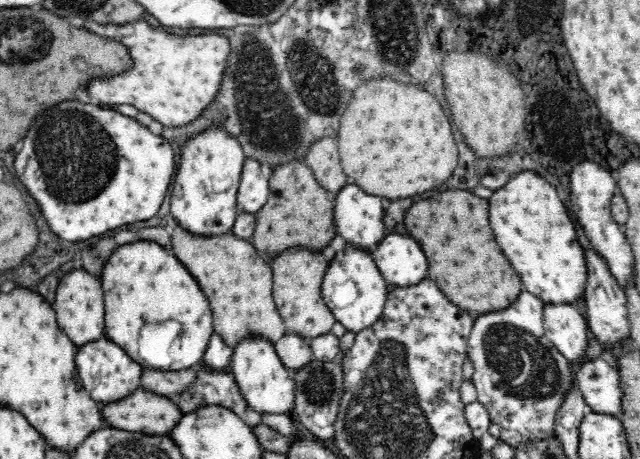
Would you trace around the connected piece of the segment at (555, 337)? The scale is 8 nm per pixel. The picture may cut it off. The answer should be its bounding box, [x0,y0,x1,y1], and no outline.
[543,304,588,364]

